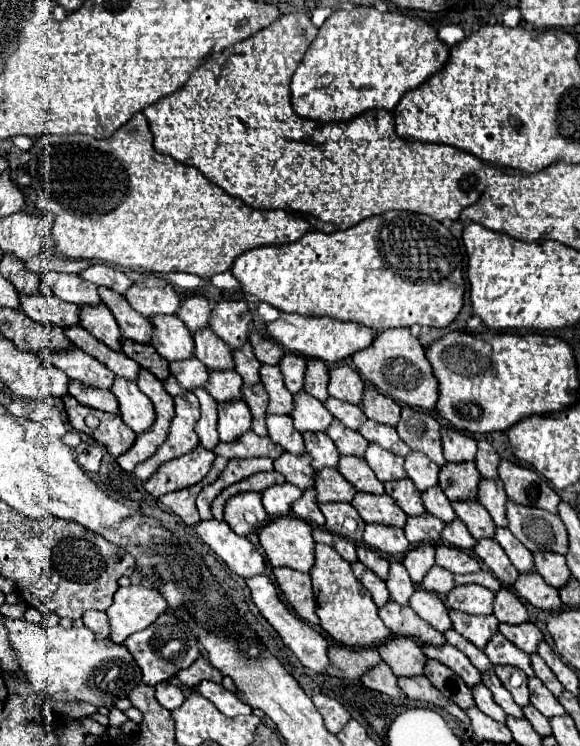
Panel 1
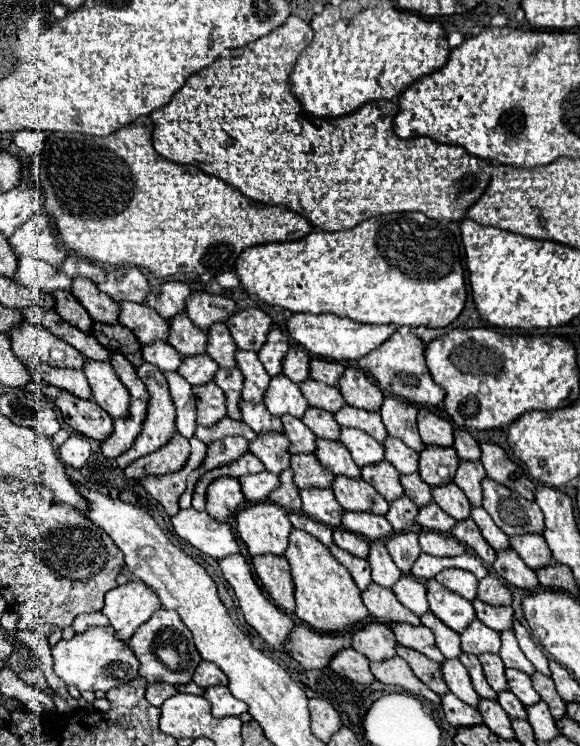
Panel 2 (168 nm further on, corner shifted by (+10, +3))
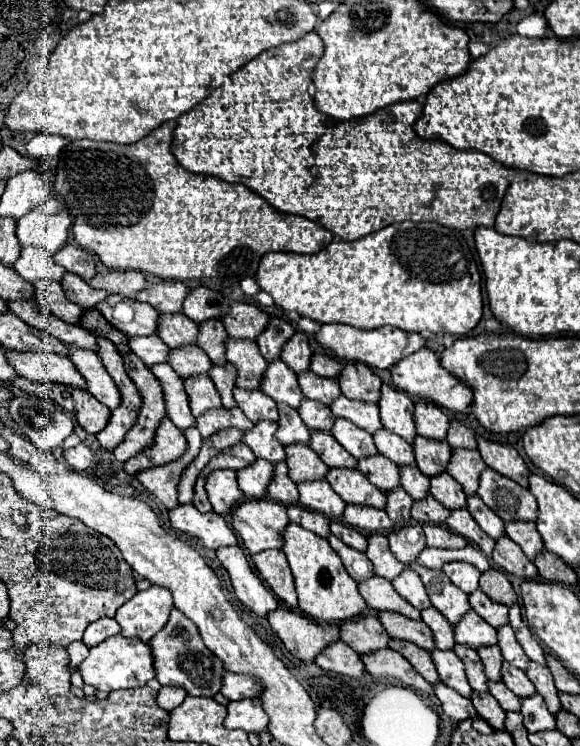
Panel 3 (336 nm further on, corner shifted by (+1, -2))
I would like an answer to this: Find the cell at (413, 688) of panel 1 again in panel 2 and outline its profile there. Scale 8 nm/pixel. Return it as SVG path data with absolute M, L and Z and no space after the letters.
M392 657L392 659L386 659L386 661L372 661L370 663L370 671L372 675L384 683L384 685L392 685L392 687L400 687L404 689L406 693L410 695L418 695L418 697L424 697L432 703L440 703L440 697L434 695L414 673L412 669L408 667L408 663L400 657Z

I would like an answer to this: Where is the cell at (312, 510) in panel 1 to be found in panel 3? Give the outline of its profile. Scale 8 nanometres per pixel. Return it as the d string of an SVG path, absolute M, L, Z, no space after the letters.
M279 462L275 464L275 478L267 490L267 496L279 504L291 506L291 504L299 504L299 492L297 492L297 484L291 482L289 474L287 474L287 464Z

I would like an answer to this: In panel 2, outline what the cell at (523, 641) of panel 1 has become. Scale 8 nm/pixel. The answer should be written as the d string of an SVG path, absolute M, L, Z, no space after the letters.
M474 599L472 605L474 605L474 611L476 611L476 617L482 623L486 623L490 629L494 629L498 633L512 629L512 615L514 615L512 607L506 607L506 605L494 607L494 605L482 603L480 599Z

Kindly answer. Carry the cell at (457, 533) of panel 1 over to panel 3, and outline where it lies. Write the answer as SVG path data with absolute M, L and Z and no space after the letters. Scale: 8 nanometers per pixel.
M427 496L423 502L415 502L411 508L413 520L421 524L435 524L435 526L445 526L445 520L449 518L449 510L443 508L433 496Z

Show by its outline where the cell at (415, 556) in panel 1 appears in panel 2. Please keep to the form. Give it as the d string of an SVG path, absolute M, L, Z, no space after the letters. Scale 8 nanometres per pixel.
M414 531L410 533L394 533L386 539L386 549L398 569L402 573L410 573L410 567L420 555L420 545L418 545L418 535Z

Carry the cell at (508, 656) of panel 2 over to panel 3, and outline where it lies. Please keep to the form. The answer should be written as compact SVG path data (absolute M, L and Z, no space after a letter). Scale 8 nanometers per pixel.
M501 626L497 632L499 632L497 636L499 636L499 648L501 648L501 652L503 652L503 658L505 658L511 666L521 668L521 670L527 670L527 666L529 666L531 660L527 658L527 654L523 652L521 644L517 642L513 628L511 628L511 626Z

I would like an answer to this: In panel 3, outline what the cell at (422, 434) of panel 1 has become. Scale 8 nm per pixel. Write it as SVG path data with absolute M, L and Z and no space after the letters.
M383 384L381 398L379 398L377 406L381 410L383 426L387 430L399 434L401 438L405 438L409 444L413 444L413 440L417 436L415 422L413 422L415 402L405 392Z

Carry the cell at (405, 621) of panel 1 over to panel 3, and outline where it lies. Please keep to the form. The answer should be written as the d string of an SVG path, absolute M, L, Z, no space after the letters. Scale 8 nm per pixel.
M381 576L361 582L359 592L361 592L363 600L367 602L367 606L377 612L397 612L397 614L403 614L405 618L421 620L421 612L415 610L405 598L401 598L395 592L393 584L383 580Z

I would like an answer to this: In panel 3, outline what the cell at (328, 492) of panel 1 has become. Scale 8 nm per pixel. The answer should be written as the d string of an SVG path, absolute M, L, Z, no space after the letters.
M295 444L285 448L287 454L287 466L289 466L289 478L297 484L301 482L315 482L325 480L329 466L321 462L321 458L305 444Z

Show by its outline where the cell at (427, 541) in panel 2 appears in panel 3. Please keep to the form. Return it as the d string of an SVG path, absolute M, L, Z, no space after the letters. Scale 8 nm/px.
M425 524L423 526L425 536L427 536L427 546L431 548L465 548L469 542L463 540L463 536L447 530L445 526L433 526L433 524Z

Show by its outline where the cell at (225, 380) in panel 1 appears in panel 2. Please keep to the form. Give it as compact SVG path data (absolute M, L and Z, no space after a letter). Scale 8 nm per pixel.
M184 357L182 365L178 367L178 373L190 383L190 385L206 385L214 379L214 373L218 371L218 365L208 357Z

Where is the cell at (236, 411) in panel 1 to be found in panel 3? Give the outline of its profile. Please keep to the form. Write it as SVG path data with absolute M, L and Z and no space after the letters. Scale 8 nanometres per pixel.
M207 374L187 378L185 390L189 394L193 416L201 416L207 410L215 410L215 408L223 406L221 400L219 400L219 394L217 394L217 390L215 390L215 386L213 386L213 382Z

